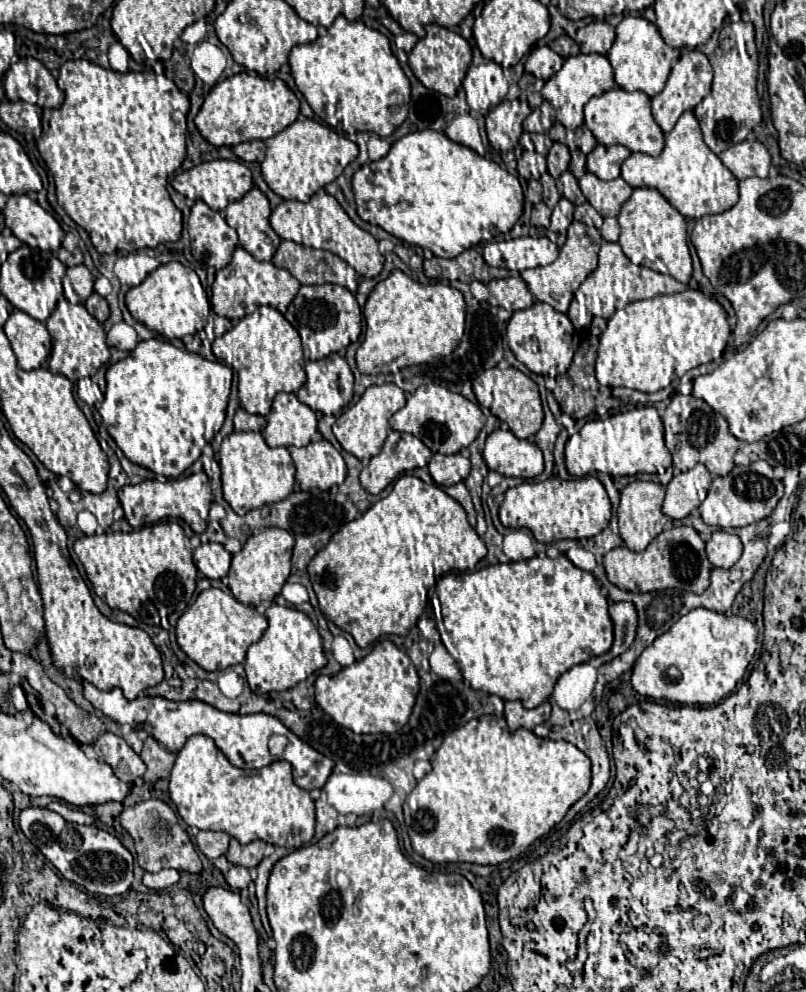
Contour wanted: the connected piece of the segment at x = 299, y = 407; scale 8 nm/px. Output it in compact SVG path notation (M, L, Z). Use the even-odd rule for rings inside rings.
M278 393L266 421L268 425L264 429L264 441L270 447L304 447L316 433L314 411L300 403L294 393Z

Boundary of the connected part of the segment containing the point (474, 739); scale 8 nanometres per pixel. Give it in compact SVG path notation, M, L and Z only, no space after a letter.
M482 715L444 739L432 757L432 771L418 781L404 801L404 821L414 851L432 863L468 861L478 865L498 865L526 851L530 843L560 823L566 811L588 791L588 787L590 759L576 745L536 737L524 727L512 733L504 717Z

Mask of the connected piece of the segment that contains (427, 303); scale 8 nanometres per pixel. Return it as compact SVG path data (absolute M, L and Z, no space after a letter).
M394 269L384 281L380 281L366 305L366 333L356 351L356 363L360 373L396 373L408 365L432 363L448 357L460 343L464 333L466 303L458 289L442 283L422 285L400 269Z

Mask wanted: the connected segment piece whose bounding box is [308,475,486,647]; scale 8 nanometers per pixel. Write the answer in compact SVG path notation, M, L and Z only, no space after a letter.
M402 475L394 483L394 489L388 497L380 499L366 513L342 525L332 535L328 545L318 551L310 561L308 575L320 603L320 611L340 629L350 633L358 647L368 647L382 635L408 635L428 601L430 605L435 605L433 617L444 645L446 628L435 583L440 579L440 575L448 571L474 569L476 563L484 557L486 545L478 537L474 527L468 523L464 507L456 499L446 495L438 485L422 483L422 479L414 475Z

